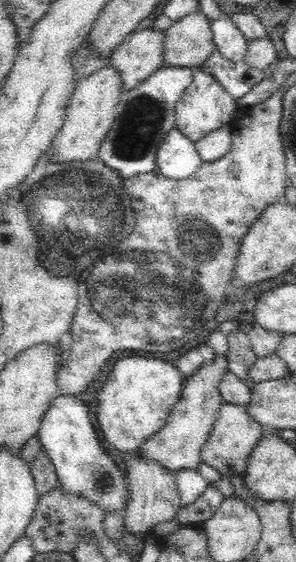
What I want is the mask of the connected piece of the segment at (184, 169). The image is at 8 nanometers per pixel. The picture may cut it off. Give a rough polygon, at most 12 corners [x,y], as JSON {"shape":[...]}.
{"shape":[[168,131],[156,153],[167,179],[192,177],[203,164],[184,133]]}

